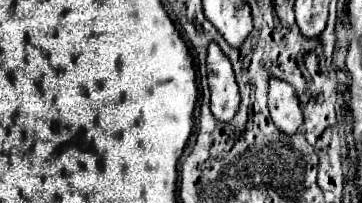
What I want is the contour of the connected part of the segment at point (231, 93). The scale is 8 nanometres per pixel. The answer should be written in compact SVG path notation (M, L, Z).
M210 42L210 46L208 46L206 70L208 70L212 114L222 122L232 120L232 116L236 114L238 104L240 104L238 84L234 80L230 60L226 58L226 54L220 50L220 46L216 42Z

